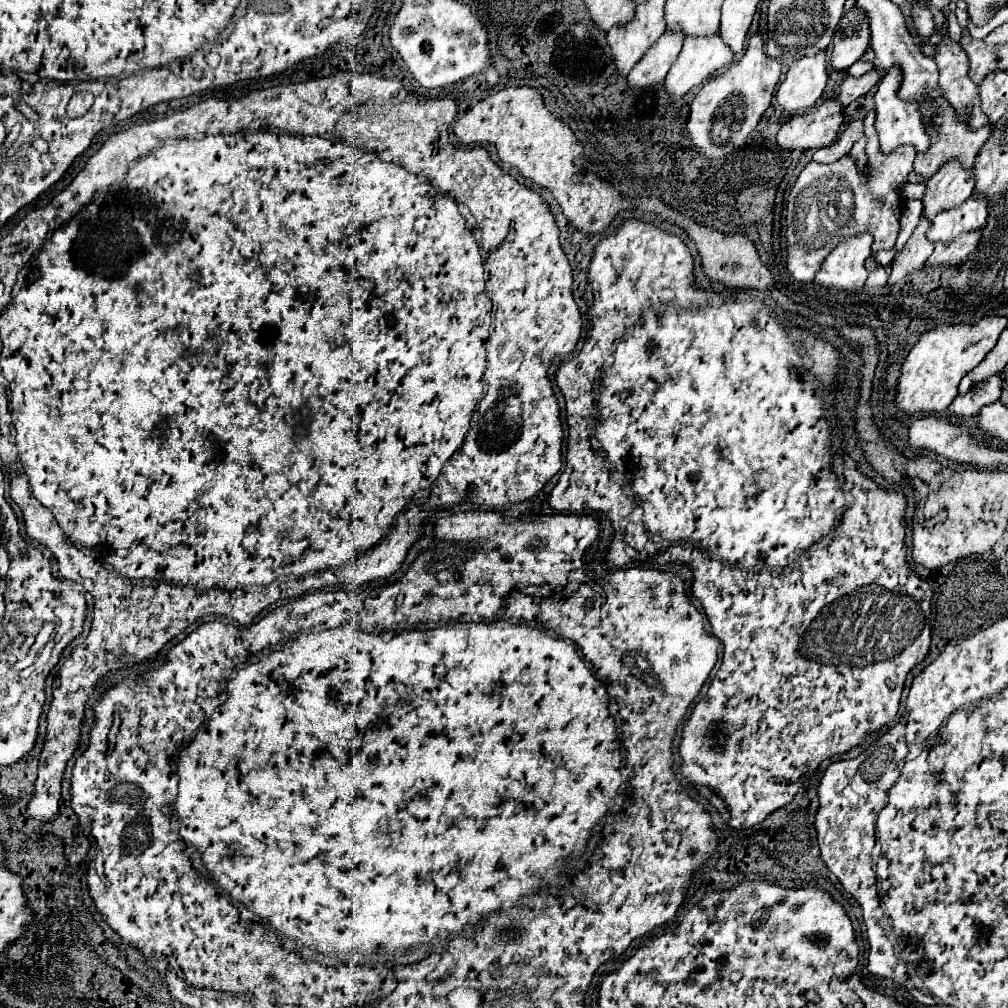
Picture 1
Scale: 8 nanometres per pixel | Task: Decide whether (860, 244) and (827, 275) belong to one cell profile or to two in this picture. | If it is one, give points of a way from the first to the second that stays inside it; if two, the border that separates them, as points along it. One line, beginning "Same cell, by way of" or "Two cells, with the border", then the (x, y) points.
Same cell, by way of (846, 266), (838, 279)

